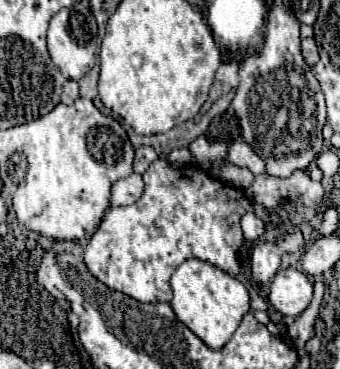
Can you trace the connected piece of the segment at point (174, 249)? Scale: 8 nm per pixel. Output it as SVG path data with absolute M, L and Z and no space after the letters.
M161 155L143 175L145 191L139 201L127 207L111 207L105 211L105 217L91 237L87 249L85 249L85 265L93 277L97 277L101 283L105 283L109 289L121 291L141 303L159 303L171 299L171 287L169 279L175 273L175 269L191 259L203 259L219 269L223 269L229 275L239 273L239 259L237 251L243 243L243 231L239 225L239 219L245 211L257 213L263 221L277 221L277 215L267 215L261 205L251 203L241 189L235 189L231 185L225 185L209 175L205 171L199 173L201 181L191 179L183 169L175 169L167 163L165 155Z

